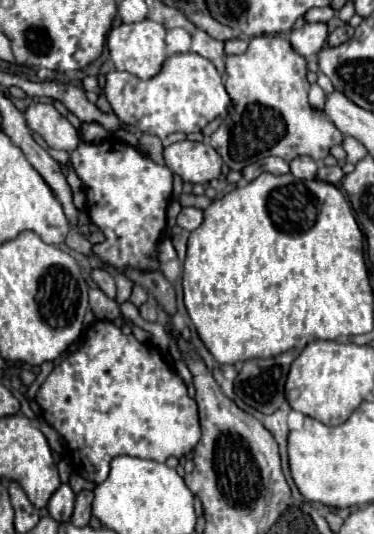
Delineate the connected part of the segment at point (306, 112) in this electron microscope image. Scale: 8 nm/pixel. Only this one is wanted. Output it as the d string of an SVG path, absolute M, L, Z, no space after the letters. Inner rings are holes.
M255 36L239 56L227 56L227 94L233 102L231 120L223 122L211 136L211 146L223 162L241 172L247 164L279 156L291 162L295 156L323 160L329 150L343 142L343 134L323 110L315 110L307 100L305 58L295 54L289 40L281 36Z

